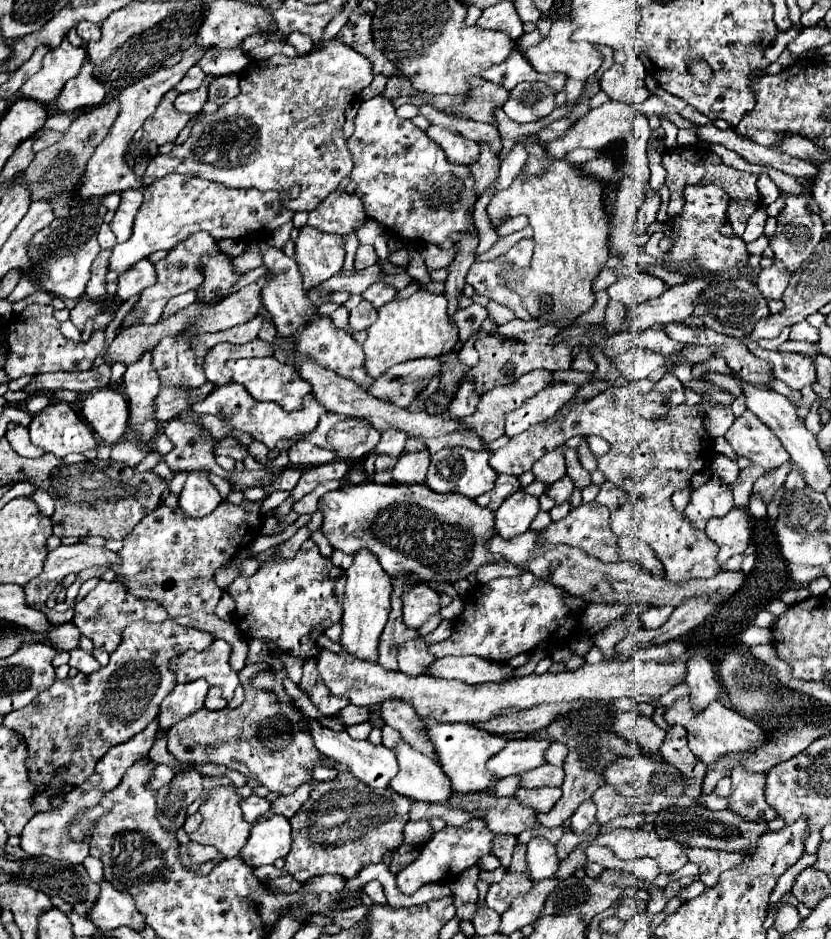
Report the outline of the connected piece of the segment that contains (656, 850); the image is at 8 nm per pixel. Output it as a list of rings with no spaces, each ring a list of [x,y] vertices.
[[[612,829],[598,835],[592,843],[608,847],[622,861],[652,857],[658,863],[660,873],[678,871],[688,863],[686,851],[674,839],[662,839],[646,829]]]

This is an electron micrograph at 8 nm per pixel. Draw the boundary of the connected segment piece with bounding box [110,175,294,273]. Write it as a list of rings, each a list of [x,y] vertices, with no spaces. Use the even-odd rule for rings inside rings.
[[[168,175],[144,189],[144,201],[136,213],[134,233],[126,243],[114,245],[110,257],[110,271],[128,271],[136,261],[148,257],[160,249],[174,249],[180,241],[198,231],[208,231],[214,239],[242,239],[244,243],[256,243],[266,233],[276,231],[284,223],[290,223],[294,211],[284,205],[280,191],[256,191],[256,189],[230,189],[214,181],[200,177]]]

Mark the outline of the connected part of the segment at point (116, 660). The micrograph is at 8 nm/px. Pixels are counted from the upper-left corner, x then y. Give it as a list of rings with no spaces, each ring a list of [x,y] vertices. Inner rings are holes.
[[[168,619],[164,625],[136,621],[124,629],[120,647],[110,655],[110,663],[96,673],[54,681],[46,691],[38,693],[30,705],[16,709],[4,717],[4,727],[16,731],[28,745],[26,769],[36,787],[48,789],[56,773],[64,767],[62,783],[72,787],[92,775],[100,757],[118,743],[126,743],[148,727],[158,715],[160,703],[174,689],[176,679],[168,669],[168,661],[176,653],[188,649],[204,651],[214,641],[206,631],[182,627]]]

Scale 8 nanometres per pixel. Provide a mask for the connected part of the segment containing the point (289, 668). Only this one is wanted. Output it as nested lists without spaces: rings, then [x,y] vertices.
[[[272,653],[272,657],[280,659],[280,663],[284,665],[284,669],[286,669],[286,673],[288,673],[288,677],[294,681],[294,685],[300,685],[304,658],[292,657],[292,655],[286,655],[286,653]]]

